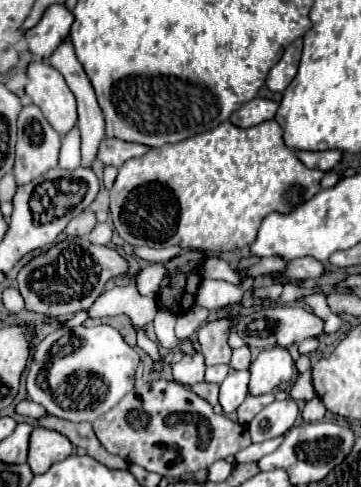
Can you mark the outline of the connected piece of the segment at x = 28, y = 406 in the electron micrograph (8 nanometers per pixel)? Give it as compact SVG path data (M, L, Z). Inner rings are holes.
M23 400L23 402L19 402L19 404L17 404L17 412L23 414L23 416L27 416L27 418L31 418L31 420L39 420L39 418L47 416L47 410L45 410L43 406L35 404L33 400Z

